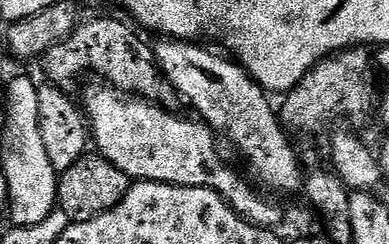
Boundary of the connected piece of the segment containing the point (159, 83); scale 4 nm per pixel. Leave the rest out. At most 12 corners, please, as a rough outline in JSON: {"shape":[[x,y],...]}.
{"shape":[[120,20],[76,25],[42,57],[57,88],[79,76],[172,106],[151,43]]}

